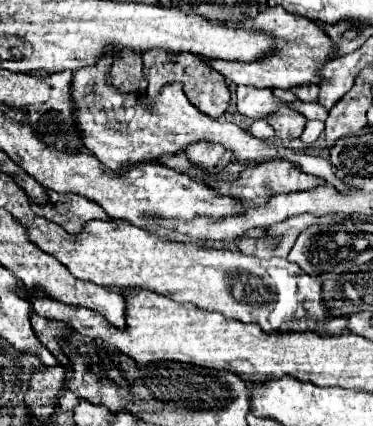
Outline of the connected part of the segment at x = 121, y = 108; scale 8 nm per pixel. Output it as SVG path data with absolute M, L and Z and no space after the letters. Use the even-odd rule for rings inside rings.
M104 56L92 68L80 68L74 72L72 80L72 98L76 100L76 122L82 132L86 148L94 152L94 156L110 170L120 172L124 168L142 164L142 162L158 162L160 156L174 156L186 146L194 142L212 142L222 144L234 154L234 162L264 162L264 160L288 160L290 164L302 168L302 172L324 178L328 186L334 186L342 194L348 192L344 178L336 176L330 160L322 156L306 154L304 150L290 150L284 146L270 146L266 140L250 136L238 124L232 124L224 118L210 118L202 114L196 106L188 102L178 82L162 88L156 102L148 102L144 92L138 94L120 94L116 88L106 84L106 72L112 64L112 56Z

